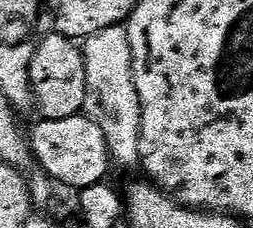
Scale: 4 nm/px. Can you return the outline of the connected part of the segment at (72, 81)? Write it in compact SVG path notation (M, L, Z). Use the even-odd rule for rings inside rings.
M56 31L50 33L50 37L43 38L42 36L37 41L35 59L31 59L31 83L35 109L36 112L41 112L40 116L46 121L78 116L85 108L85 96L87 95L87 67L82 46L72 37L65 37Z

